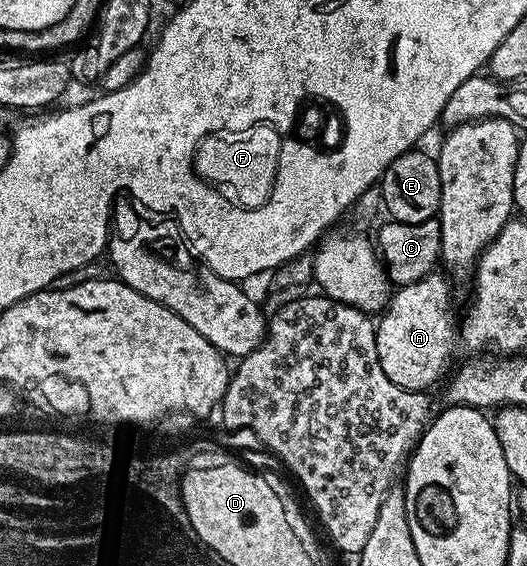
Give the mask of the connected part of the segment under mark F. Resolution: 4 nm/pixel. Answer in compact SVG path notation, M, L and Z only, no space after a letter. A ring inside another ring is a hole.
M253 124L237 132L232 130L230 136L199 137L190 150L189 163L192 175L205 183L211 193L222 192L234 194L234 203L240 210L251 212L260 210L272 203L274 182L272 174L276 174L274 166L280 160L280 154L287 148L291 137L273 124Z

